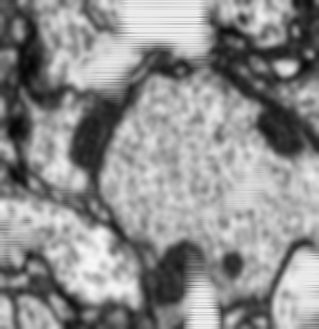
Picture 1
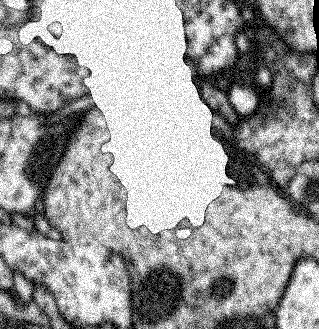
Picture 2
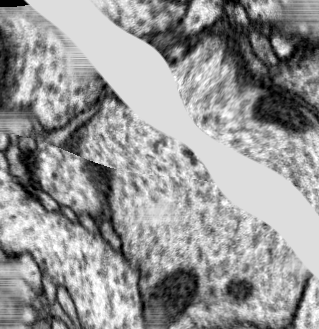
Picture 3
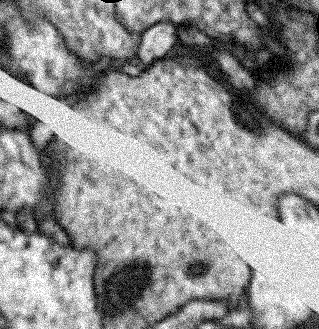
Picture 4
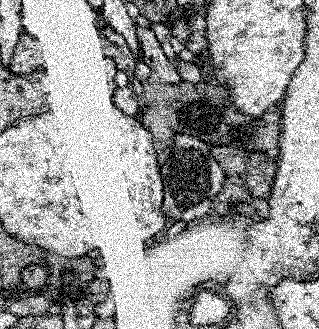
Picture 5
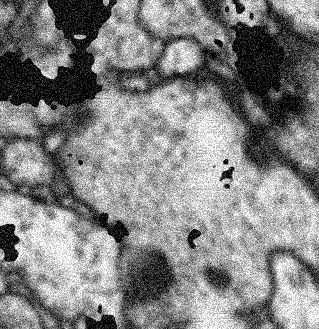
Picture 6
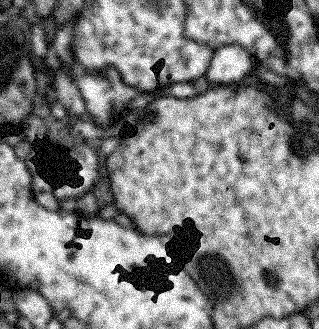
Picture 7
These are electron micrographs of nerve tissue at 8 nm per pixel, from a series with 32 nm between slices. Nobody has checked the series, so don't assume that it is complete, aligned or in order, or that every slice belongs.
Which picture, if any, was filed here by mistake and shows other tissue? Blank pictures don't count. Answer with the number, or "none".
5

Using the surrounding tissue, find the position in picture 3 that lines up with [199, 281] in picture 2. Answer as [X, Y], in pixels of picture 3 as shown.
[215, 282]

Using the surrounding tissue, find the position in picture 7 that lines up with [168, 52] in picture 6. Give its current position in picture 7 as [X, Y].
[215, 60]

